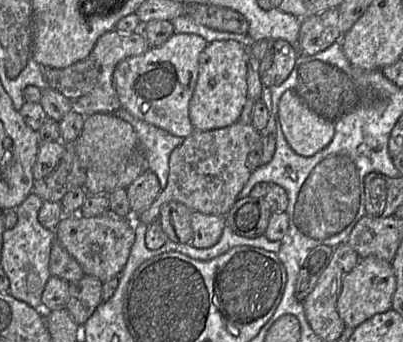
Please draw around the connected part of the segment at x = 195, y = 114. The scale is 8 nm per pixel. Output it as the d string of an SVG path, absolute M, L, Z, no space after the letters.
M234 40L209 43L199 57L198 80L189 103L195 131L225 128L239 121L247 97L247 48Z

